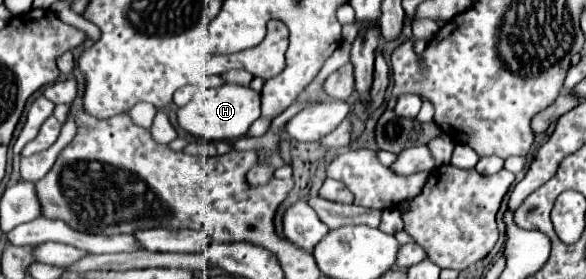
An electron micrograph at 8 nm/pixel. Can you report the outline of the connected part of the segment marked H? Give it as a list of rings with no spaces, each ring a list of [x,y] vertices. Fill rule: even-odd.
[[[225,83],[215,89],[195,93],[195,97],[177,111],[177,121],[187,133],[205,137],[209,141],[235,141],[247,133],[251,123],[261,117],[261,93],[251,87]]]

